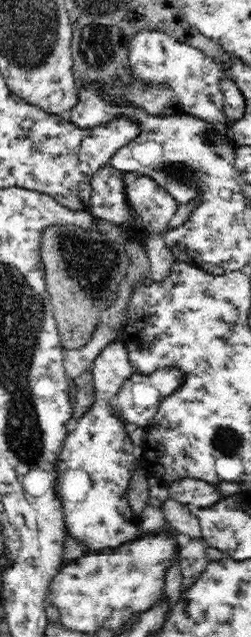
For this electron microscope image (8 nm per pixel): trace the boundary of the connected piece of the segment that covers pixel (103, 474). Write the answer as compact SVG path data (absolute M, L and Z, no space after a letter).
M119 340L108 345L92 364L94 384L96 385L97 401L82 418L76 420L68 436L65 438L62 452L57 458L56 494L61 500L67 533L72 540L84 545L86 552L104 554L106 550L116 550L126 544L139 541L147 534L138 525L139 516L134 513L126 495L130 480L130 464L142 452L141 446L127 440L128 434L121 420L114 415L109 400L123 388L124 383L134 374L128 360L124 344Z

